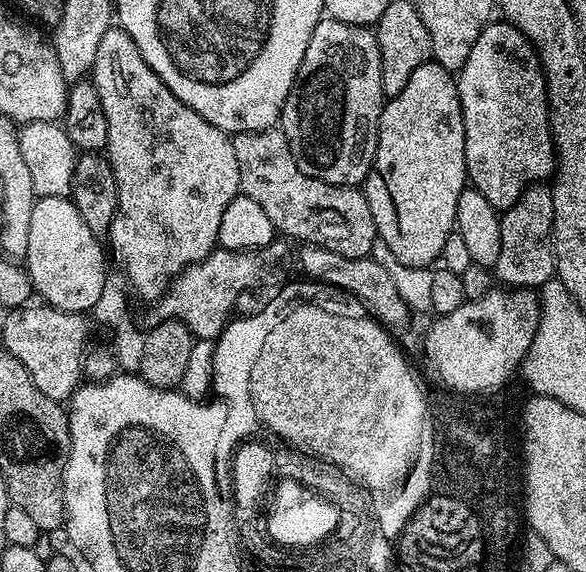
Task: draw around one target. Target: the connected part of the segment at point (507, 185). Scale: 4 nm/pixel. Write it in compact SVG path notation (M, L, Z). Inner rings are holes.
M493 20L482 28L478 40L474 40L474 48L470 48L470 56L466 56L466 64L462 64L462 68L455 75L455 79L458 96L462 104L464 131L466 132L466 172L468 173L468 182L471 189L482 192L482 196L486 196L486 200L490 200L490 204L494 204L496 210L501 212L509 210L518 200L518 196L522 196L522 192L526 192L528 186L547 183L556 172L556 146L552 143L552 129L548 119L548 93L546 92L544 69L540 63L538 52L534 48L532 41L521 30L514 28L514 24L503 20Z

